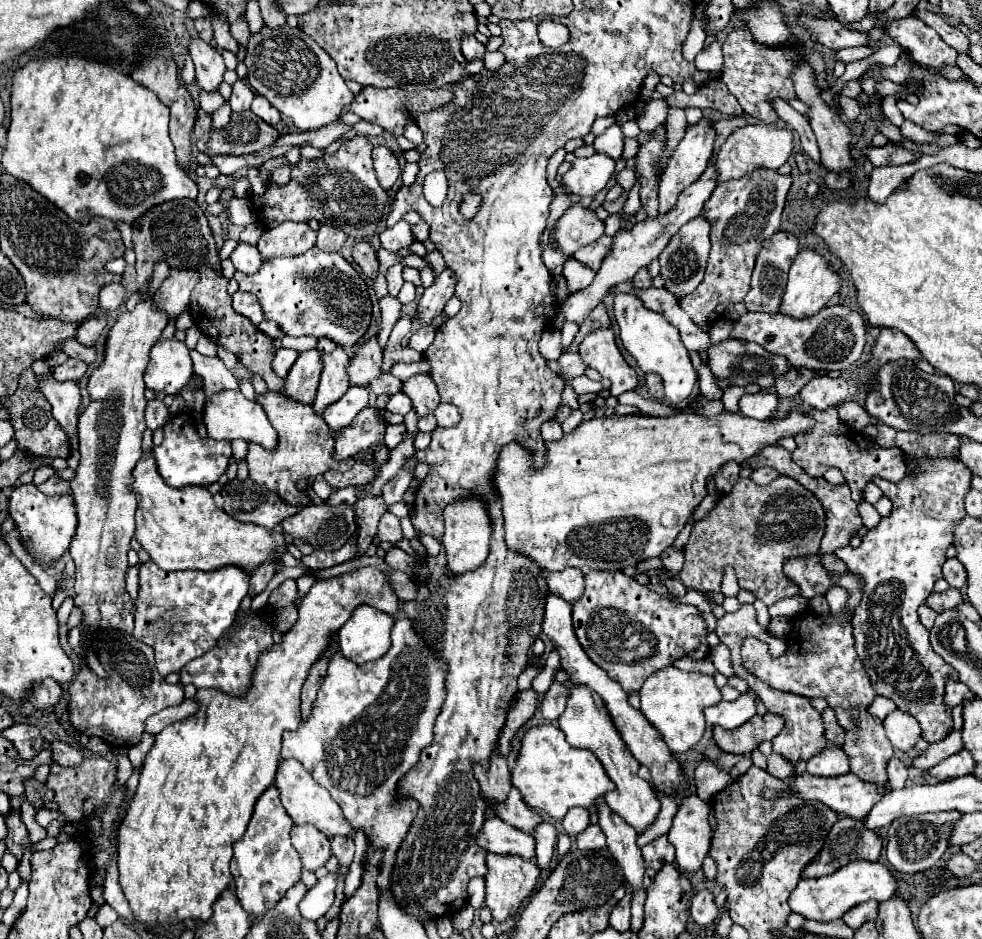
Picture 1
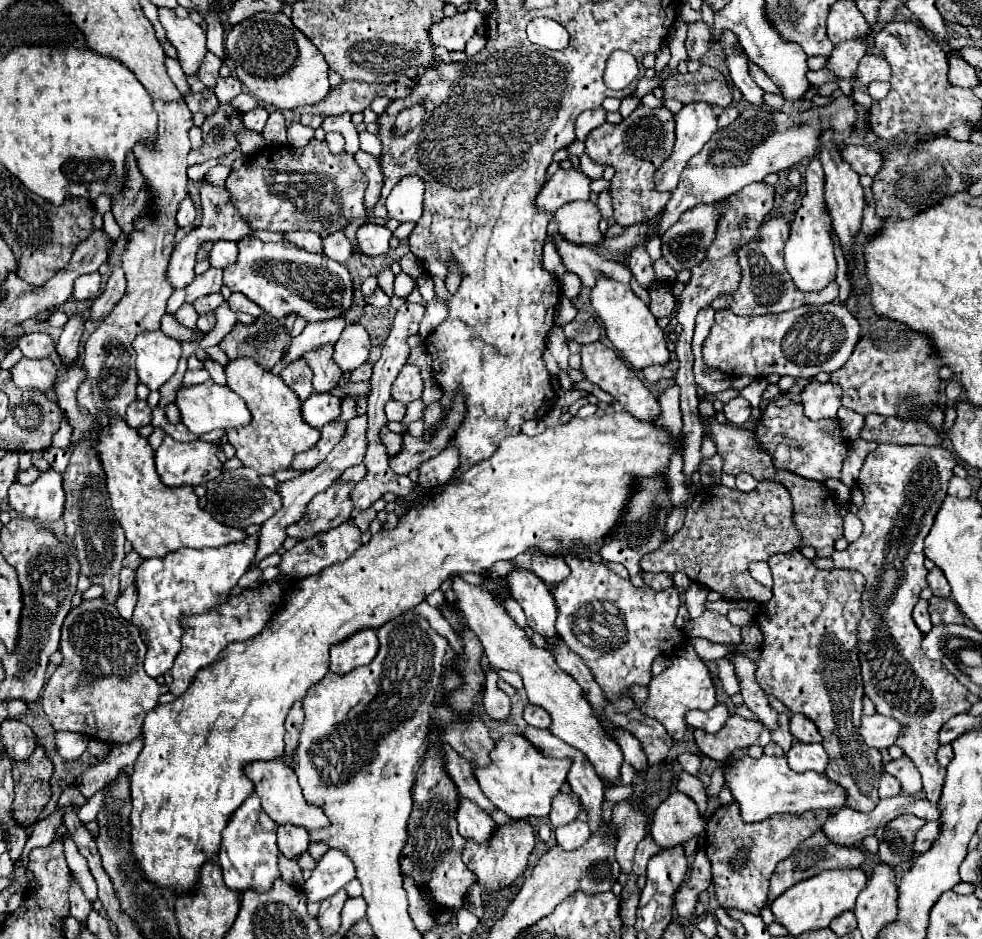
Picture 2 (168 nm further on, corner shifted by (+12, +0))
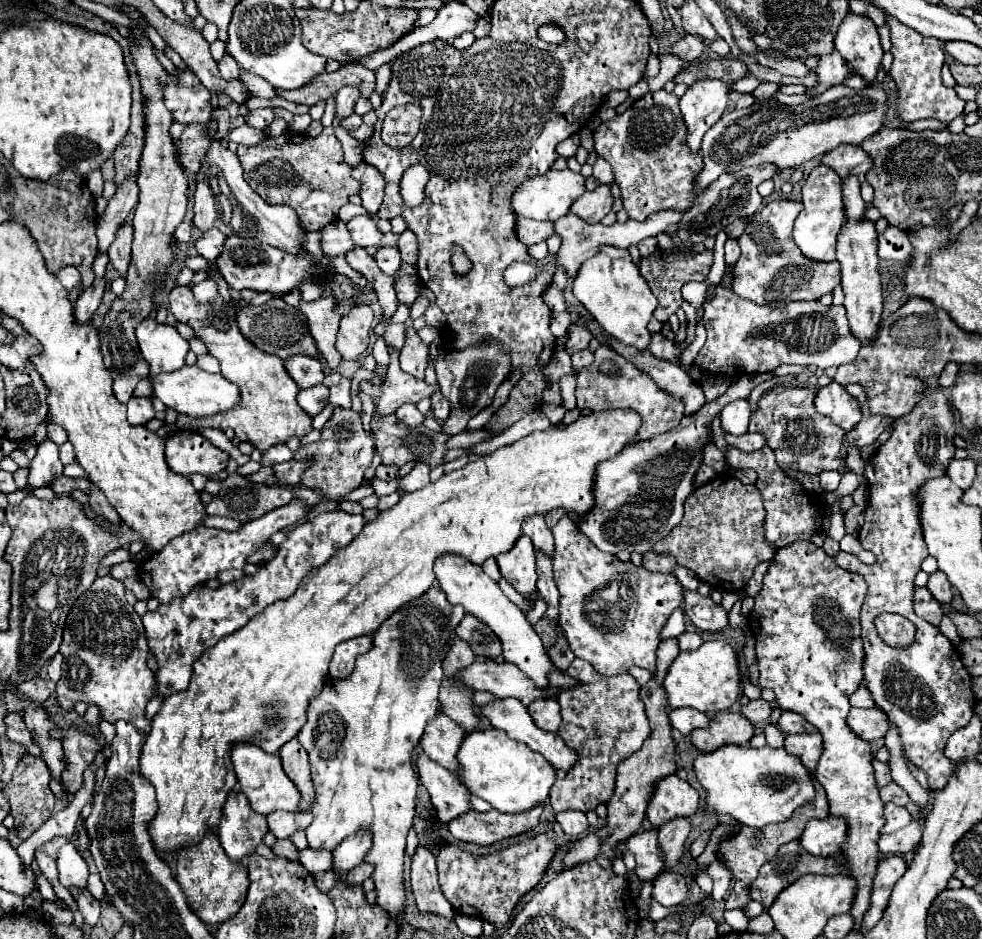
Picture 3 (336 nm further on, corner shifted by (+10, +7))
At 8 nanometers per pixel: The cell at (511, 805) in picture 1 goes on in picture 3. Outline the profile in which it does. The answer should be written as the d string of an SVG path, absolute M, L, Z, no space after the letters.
M438 715L426 727L420 739L420 745L432 761L460 775L462 765L458 763L456 755L458 755L462 739L464 739L464 731L450 717Z

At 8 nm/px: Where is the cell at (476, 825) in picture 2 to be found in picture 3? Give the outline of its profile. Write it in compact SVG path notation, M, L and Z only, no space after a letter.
M424 753L416 761L420 781L430 793L432 805L436 805L438 819L442 823L454 821L454 817L460 817L462 813L472 811L472 793L460 783L458 775L444 769L442 765L428 759Z

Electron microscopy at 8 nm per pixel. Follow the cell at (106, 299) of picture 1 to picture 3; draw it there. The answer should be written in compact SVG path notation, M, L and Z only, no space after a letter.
M72 265L70 267L64 267L64 269L60 269L60 273L58 273L58 279L60 279L60 283L68 289L68 293L80 283L80 271L78 269L74 269Z

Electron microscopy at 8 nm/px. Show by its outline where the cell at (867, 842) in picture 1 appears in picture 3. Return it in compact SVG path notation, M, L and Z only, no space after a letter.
M794 839L786 845L782 845L776 853L776 857L772 861L768 861L766 865L762 865L760 875L754 879L754 885L750 887L750 897L754 901L760 901L766 909L772 905L772 901L780 895L780 891L784 891L788 885L792 885L796 879L800 879L806 873L816 873L816 875L838 875L844 871L842 861L832 859L832 857L810 857L810 853L806 853L806 849L802 849L800 839Z

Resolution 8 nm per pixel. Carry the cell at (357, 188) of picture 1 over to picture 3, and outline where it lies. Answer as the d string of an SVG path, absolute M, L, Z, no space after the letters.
M324 127L318 137L286 131L280 137L266 137L252 147L238 145L236 155L252 189L266 203L290 205L306 231L318 231L326 223L338 219L338 209L346 205L352 195L358 195L360 189L360 183L350 175L352 167L344 161L334 127Z

